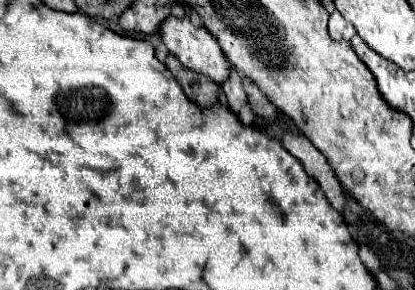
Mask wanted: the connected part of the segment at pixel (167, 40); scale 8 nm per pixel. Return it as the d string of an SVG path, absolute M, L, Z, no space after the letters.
M168 17L168 19L164 21L162 29L160 29L160 35L162 35L162 41L164 41L164 45L168 47L168 51L170 51L172 55L176 55L178 61L180 61L184 67L188 67L188 69L192 69L192 71L196 71L196 73L206 75L206 77L214 79L214 81L220 83L220 85L224 83L224 79L228 79L232 65L228 65L228 59L224 59L224 53L220 51L220 45L216 43L216 37L212 37L212 33L210 33L208 29L192 25L192 21L190 21L188 17L184 17L184 19Z

